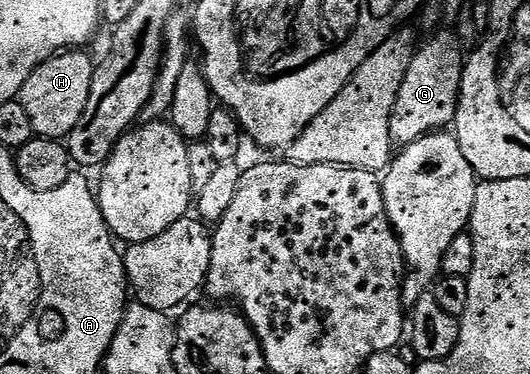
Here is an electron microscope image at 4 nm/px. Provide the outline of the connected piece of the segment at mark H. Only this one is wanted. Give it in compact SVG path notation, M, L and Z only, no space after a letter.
M68 48L45 60L25 80L17 98L22 102L25 112L29 112L29 120L33 120L33 128L40 138L66 139L67 135L77 128L77 120L85 112L85 104L89 104L89 88L93 84L93 72L96 63L79 48Z

